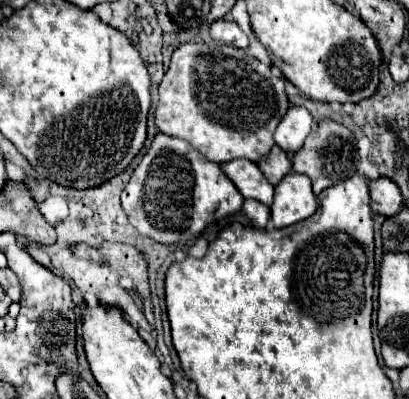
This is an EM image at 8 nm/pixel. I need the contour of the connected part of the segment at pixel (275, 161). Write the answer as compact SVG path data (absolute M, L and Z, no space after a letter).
M274 145L270 149L270 153L258 161L258 167L260 167L260 171L266 175L266 179L272 185L278 185L278 181L286 173L292 171L292 161L290 161L290 157L288 157L288 153L284 149L280 149L278 145Z

